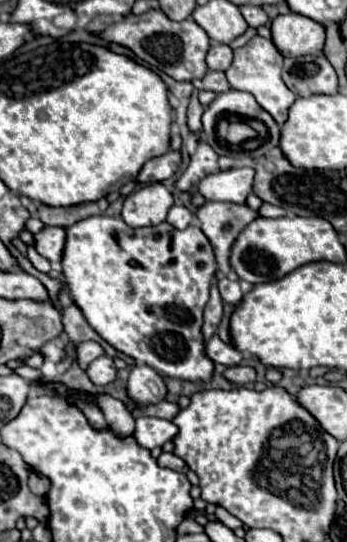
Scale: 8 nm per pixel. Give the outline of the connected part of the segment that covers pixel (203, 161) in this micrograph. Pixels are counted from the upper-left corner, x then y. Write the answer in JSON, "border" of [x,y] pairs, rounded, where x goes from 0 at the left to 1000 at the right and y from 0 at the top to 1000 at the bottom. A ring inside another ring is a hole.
{"border":[[[571,266],[565,284],[548,292],[542,310],[530,321],[507,332],[507,351],[542,354],[559,339],[571,339],[582,328],[622,321],[634,314],[628,306],[628,284],[599,266]]]}

